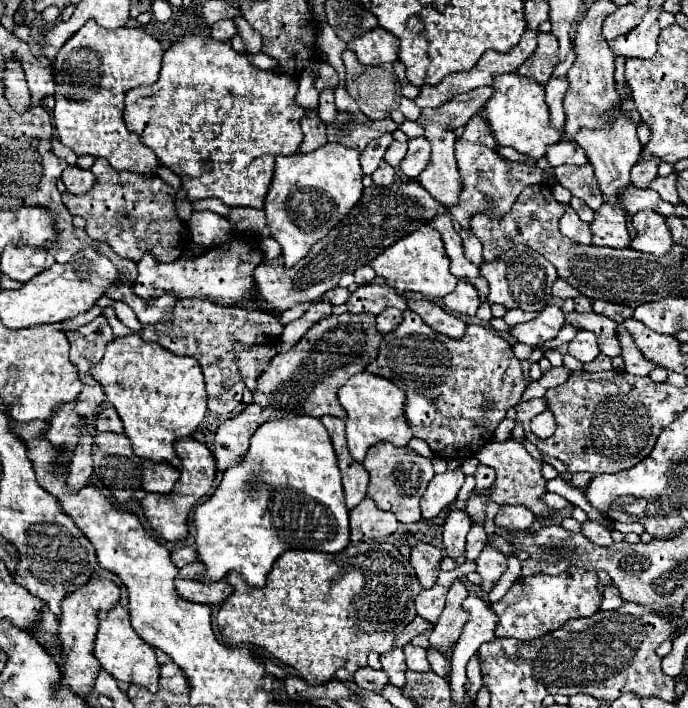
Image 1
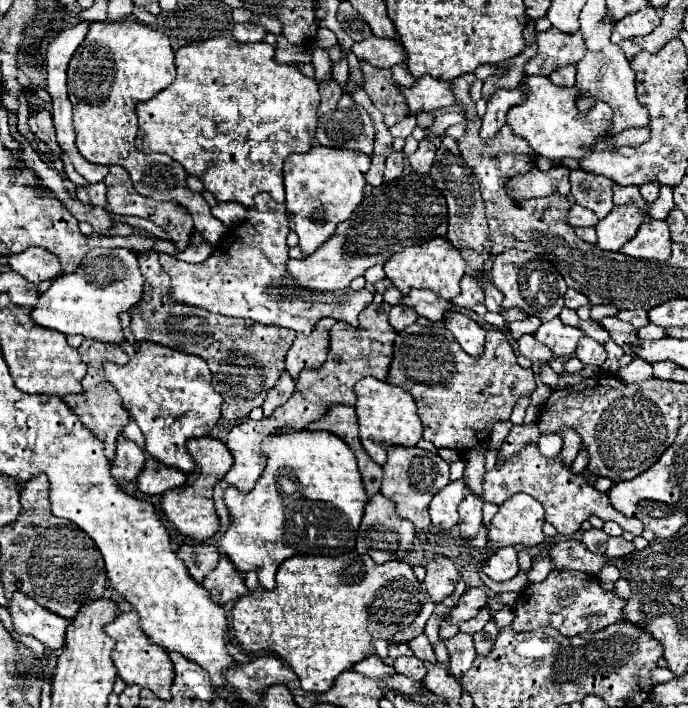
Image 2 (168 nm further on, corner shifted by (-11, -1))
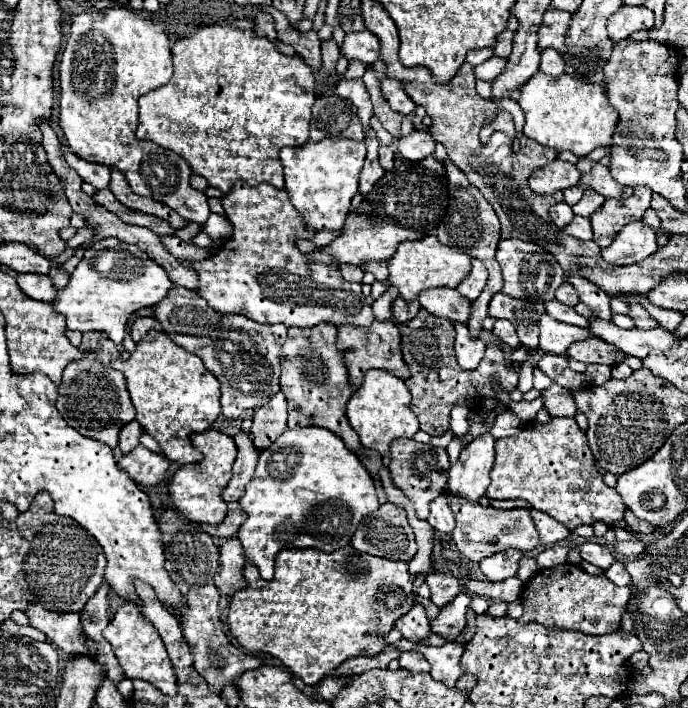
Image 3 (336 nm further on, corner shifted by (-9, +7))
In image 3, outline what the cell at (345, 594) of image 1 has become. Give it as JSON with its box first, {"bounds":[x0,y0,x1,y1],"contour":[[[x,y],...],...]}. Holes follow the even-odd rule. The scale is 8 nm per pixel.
{"bounds":[228,546,414,686],"contour":[[[346,546],[344,558],[344,562],[338,562],[336,554],[320,550],[282,550],[276,556],[276,574],[272,580],[260,578],[258,568],[246,564],[244,574],[248,586],[236,592],[228,606],[228,626],[232,636],[248,652],[268,652],[276,656],[308,686],[316,686],[348,658],[382,652],[386,648],[384,634],[390,632],[394,622],[414,606],[408,564],[360,554],[352,546]]]}

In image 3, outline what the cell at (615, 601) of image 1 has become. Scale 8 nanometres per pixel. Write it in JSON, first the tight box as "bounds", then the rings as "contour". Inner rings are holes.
{"bounds":[606,560,630,586],"contour":[[[616,560],[612,566],[610,566],[610,570],[606,570],[606,576],[616,584],[616,586],[630,586],[630,574],[626,572],[626,568],[624,568],[624,564],[620,562],[620,560]]]}

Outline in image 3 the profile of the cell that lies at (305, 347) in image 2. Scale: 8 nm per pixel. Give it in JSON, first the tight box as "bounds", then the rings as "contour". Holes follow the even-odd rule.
{"bounds":[280,324,362,452],"contour":[[[318,324],[310,330],[310,334],[294,334],[294,328],[288,328],[288,340],[282,346],[282,376],[280,386],[288,398],[288,428],[300,426],[320,426],[338,434],[348,450],[360,452],[362,444],[358,434],[350,426],[346,418],[346,404],[352,396],[352,388],[348,384],[348,372],[338,358],[336,348],[336,326],[334,324]]]}

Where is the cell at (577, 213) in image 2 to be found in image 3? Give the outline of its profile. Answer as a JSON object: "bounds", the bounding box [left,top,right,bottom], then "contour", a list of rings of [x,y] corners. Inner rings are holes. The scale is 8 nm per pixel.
{"bounds":[550,202,574,228],"contour":[[[558,202],[558,204],[554,204],[554,208],[550,208],[550,218],[554,224],[558,224],[558,228],[564,228],[566,224],[572,222],[574,212],[566,202]]]}

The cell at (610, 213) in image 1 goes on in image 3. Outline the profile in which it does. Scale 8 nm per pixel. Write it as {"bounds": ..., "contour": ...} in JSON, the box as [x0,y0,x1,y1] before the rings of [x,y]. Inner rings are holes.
{"bounds":[590,186,652,248],"contour":[[[636,186],[630,198],[606,199],[602,208],[594,212],[594,216],[590,218],[594,230],[594,242],[600,248],[608,246],[626,224],[642,218],[644,210],[650,208],[650,200],[652,200],[652,190],[646,186]]]}

